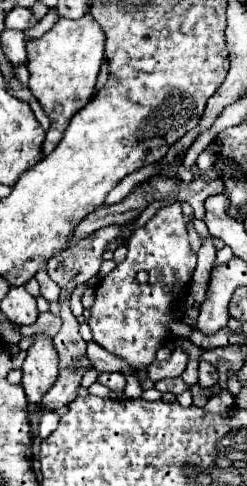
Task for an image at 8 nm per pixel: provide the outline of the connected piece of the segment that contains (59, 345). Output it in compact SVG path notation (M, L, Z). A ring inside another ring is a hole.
M62 300L60 302L60 318L62 318L62 330L52 338L52 344L54 344L54 350L56 350L56 354L58 354L58 368L60 368L60 372L58 372L58 380L56 380L56 384L50 388L50 392L42 398L42 408L46 408L46 410L58 410L58 408L62 408L62 406L66 406L66 404L70 404L76 396L78 396L78 388L80 388L80 382L82 382L82 376L90 370L90 360L88 360L88 356L86 356L86 342L82 340L82 336L80 336L80 332L78 332L78 322L76 322L76 318L72 316L72 312L70 312L70 300Z

